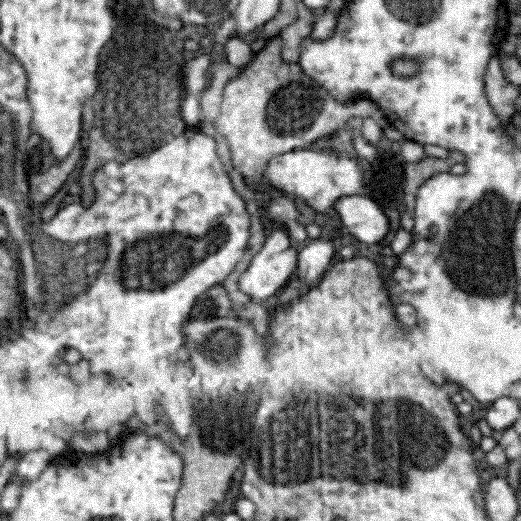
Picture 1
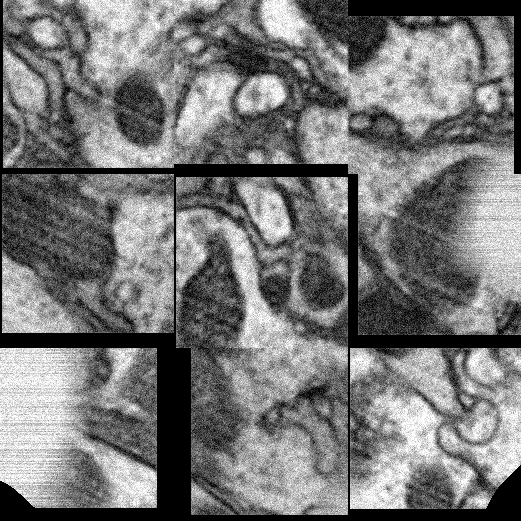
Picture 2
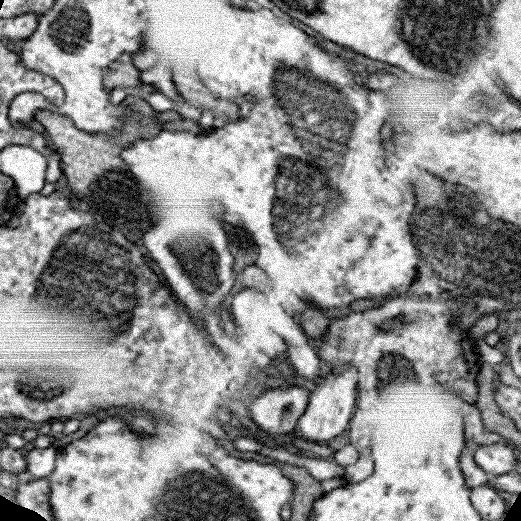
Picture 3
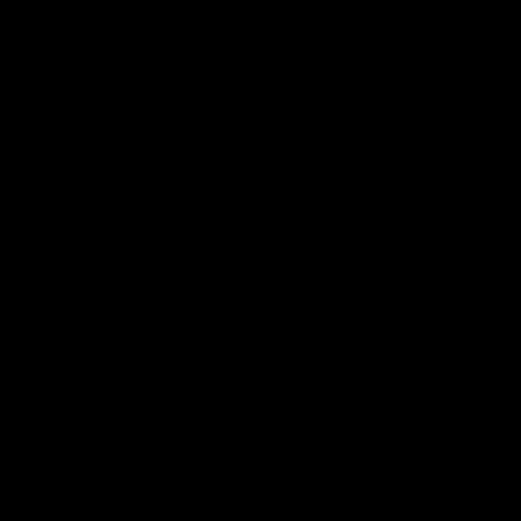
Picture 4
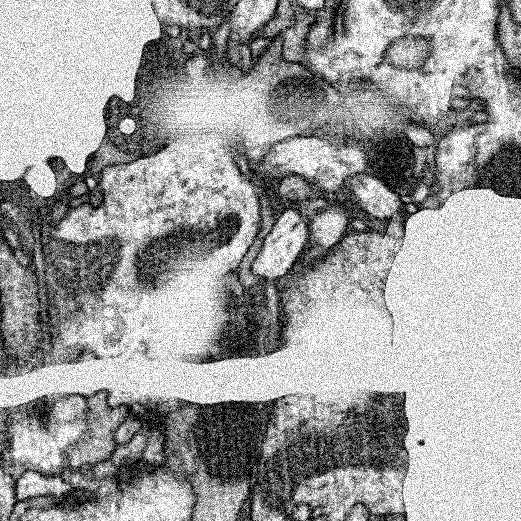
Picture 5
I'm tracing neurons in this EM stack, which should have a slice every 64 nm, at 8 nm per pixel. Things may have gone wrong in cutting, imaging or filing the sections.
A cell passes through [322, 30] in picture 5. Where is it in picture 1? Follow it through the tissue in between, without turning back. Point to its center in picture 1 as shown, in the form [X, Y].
[326, 26]

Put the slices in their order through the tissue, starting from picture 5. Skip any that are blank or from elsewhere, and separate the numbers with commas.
5, 1, 2, 3

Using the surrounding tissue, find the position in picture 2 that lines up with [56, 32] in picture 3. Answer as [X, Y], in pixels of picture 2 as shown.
[443, 498]

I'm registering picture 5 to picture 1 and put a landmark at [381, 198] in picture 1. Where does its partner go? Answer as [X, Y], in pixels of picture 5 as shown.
[389, 176]

